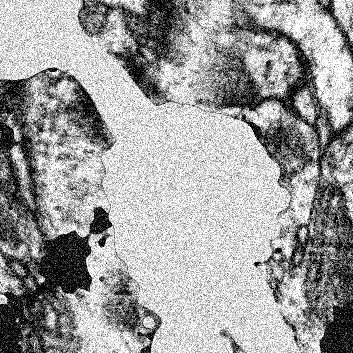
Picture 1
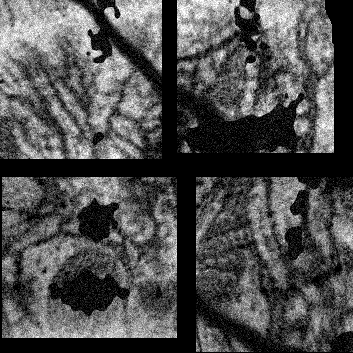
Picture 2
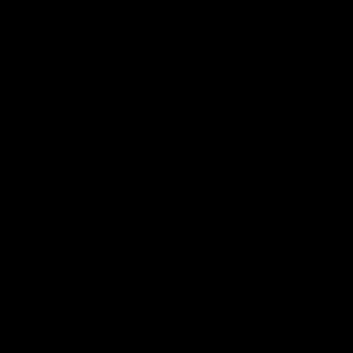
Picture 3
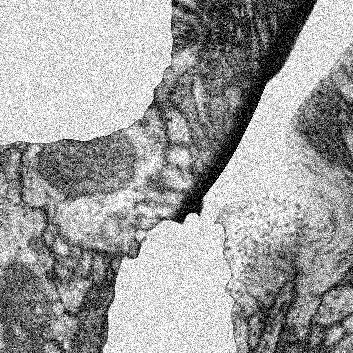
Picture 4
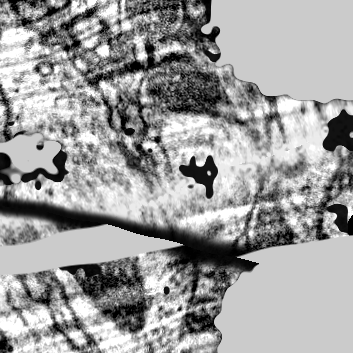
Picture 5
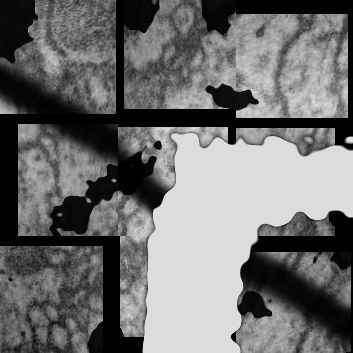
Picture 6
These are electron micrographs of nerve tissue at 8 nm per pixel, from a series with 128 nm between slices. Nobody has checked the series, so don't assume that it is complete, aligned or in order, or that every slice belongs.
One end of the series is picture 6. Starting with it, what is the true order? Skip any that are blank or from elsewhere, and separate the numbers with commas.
6, 5, 1, 4, 2

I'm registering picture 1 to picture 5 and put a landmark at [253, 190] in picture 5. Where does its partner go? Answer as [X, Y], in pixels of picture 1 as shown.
[309, 192]

